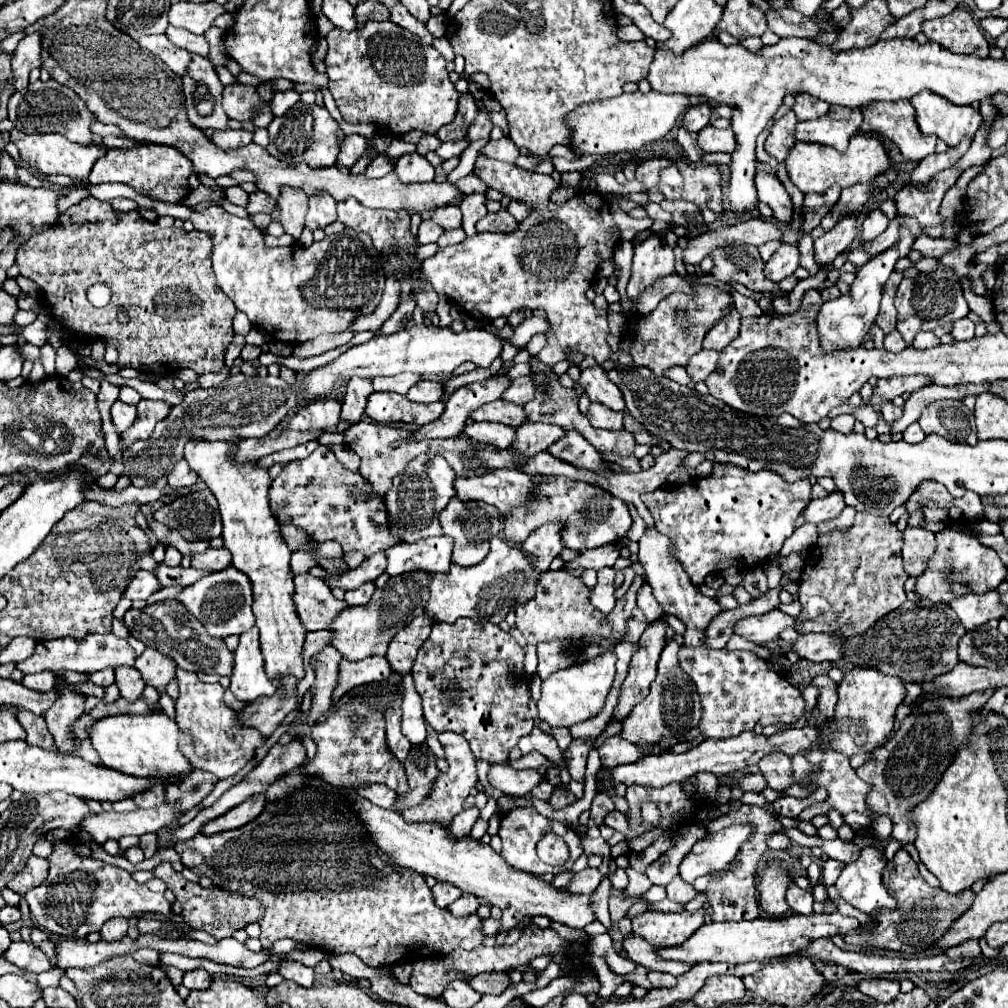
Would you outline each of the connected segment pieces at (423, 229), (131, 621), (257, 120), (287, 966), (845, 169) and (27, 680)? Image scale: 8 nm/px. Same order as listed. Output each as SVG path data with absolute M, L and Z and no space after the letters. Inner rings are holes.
M423 220L419 226L419 234L417 234L417 242L419 244L429 244L429 242L437 242L437 238L443 234L443 228L437 226L433 220Z
M157 602L141 610L127 610L125 624L131 628L131 636L171 656L183 670L219 676L231 676L233 672L233 654L227 650L225 642L221 638L211 638L203 630L203 624L179 602Z
M265 104L265 106L261 109L261 112L255 116L252 122L256 127L267 127L273 118L274 116L271 112L270 106Z
M281 960L281 964L279 964L279 970L277 970L285 980L291 980L291 982L295 982L295 984L299 984L299 986L303 986L303 988L309 988L309 986L313 986L313 968L307 968L307 966L303 966L303 964L299 964L299 962L291 962L291 960Z
M855 134L847 146L845 152L837 152L831 146L823 146L817 142L799 142L795 140L793 148L789 150L785 158L785 166L789 172L791 182L801 192L825 192L829 186L839 184L841 188L847 188L855 182L869 182L877 174L885 172L891 166L891 158L887 156L887 150L883 148L881 140L867 134Z
M27 674L21 684L35 692L49 692L55 684L55 674Z

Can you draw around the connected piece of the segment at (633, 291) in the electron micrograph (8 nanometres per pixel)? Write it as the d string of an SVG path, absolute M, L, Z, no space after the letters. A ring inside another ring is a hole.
M652 235L633 248L633 268L631 280L627 284L627 296L637 300L637 296L651 286L657 278L663 278L675 270L675 256L668 246L662 246L659 236Z

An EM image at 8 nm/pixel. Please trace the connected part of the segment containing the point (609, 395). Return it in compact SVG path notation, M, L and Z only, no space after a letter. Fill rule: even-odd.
M601 366L583 368L579 384L585 388L585 392L591 398L591 402L605 404L615 412L625 410L625 402L623 402L621 390L607 378L607 374L605 374L605 370Z

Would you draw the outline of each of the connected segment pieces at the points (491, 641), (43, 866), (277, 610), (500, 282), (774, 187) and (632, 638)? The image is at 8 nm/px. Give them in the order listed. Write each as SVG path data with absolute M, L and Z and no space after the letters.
M459 618L455 624L435 624L431 636L419 648L411 672L415 690L423 700L425 720L437 732L449 730L461 734L479 760L487 760L489 764L505 764L511 748L517 746L517 740L527 736L535 726L535 718L529 710L529 676L523 670L523 656L523 648L515 642L515 638L493 622L481 624L471 618Z
M31 856L27 860L27 866L13 880L7 882L7 888L11 888L13 892L17 892L17 894L23 896L31 888L39 886L47 878L47 872L49 872L49 862L45 858Z
M239 438L225 442L201 442L189 440L185 444L183 458L189 462L191 470L207 484L219 502L219 512L223 518L223 540L225 548L233 554L233 566L241 570L253 586L253 614L257 618L255 626L261 634L261 652L265 658L267 676L281 688L281 678L293 676L301 680L305 676L303 668L303 644L307 628L301 624L295 604L291 602L293 574L289 568L289 548L281 536L279 524L269 510L267 490L271 478L267 468L261 468L253 460L237 462L233 450Z
M483 156L477 158L475 166L483 182L509 198L523 200L533 206L533 212L521 222L515 234L483 232L463 240L463 244L439 250L423 262L415 290L423 290L425 284L431 284L437 294L447 296L461 306L469 318L479 322L499 316L507 318L511 312L523 308L543 308L551 324L547 346L539 352L543 364L551 366L563 362L565 348L579 350L595 358L597 364L609 360L611 348L605 340L609 334L607 312L597 310L585 296L599 262L613 258L613 250L621 240L607 200L597 192L585 192L565 204L555 204L549 196L559 184L547 174L529 172L507 162L493 162Z
M759 170L755 176L755 186L757 186L757 194L759 200L769 204L773 208L773 216L775 220L781 222L793 222L793 204L791 198L787 194L787 190L783 188L783 184L779 182L779 178L773 172L765 172Z
M635 608L632 617L629 619L629 636L623 638L623 642L637 642L647 628L645 614L639 608Z

